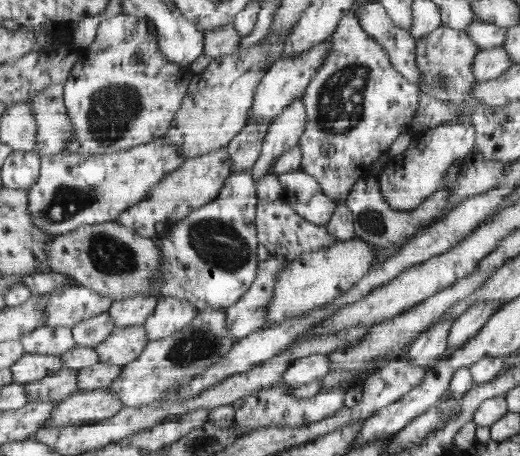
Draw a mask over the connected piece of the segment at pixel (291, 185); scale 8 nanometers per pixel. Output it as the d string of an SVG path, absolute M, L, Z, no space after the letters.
M303 170L276 176L283 186L283 199L312 224L326 227L337 206L335 200L321 194L320 184Z

